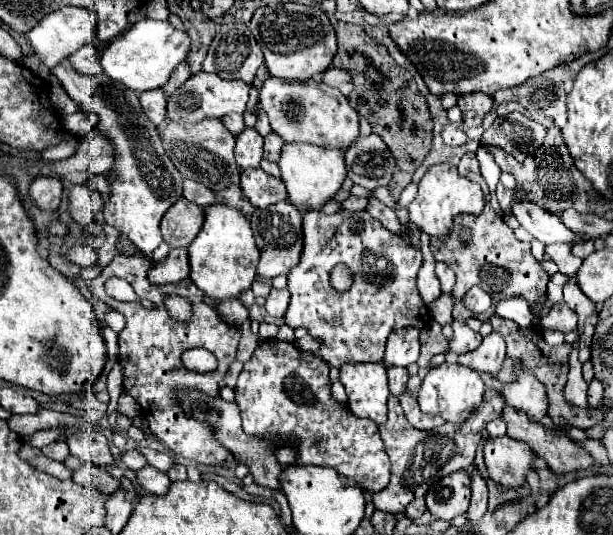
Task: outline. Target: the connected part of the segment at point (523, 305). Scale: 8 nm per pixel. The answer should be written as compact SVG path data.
M513 297L513 299L503 299L499 305L497 305L497 315L501 317L507 317L507 319L513 319L519 327L523 329L533 329L537 335L541 335L541 325L539 321L535 321L527 301L523 301L521 297Z

